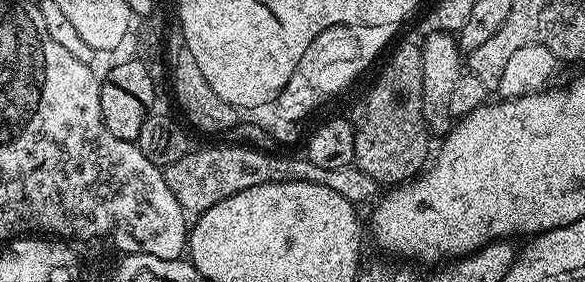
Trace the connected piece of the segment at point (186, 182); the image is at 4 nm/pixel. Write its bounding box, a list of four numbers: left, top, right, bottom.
[163,145,379,215]

